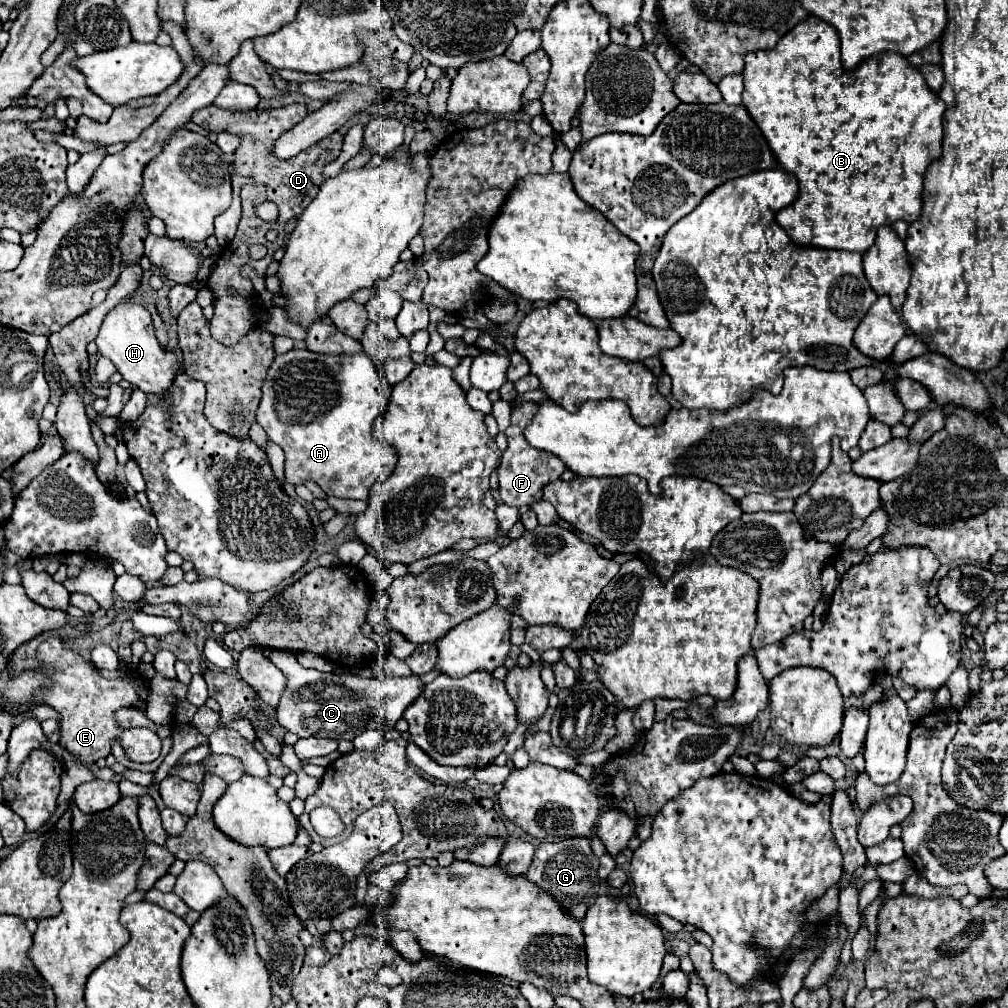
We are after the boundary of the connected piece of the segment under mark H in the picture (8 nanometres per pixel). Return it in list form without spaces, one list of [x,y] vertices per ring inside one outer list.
[[[133,302],[117,304],[105,316],[105,322],[103,322],[95,342],[97,342],[99,352],[117,366],[123,380],[127,380],[131,386],[139,388],[145,394],[159,396],[159,400],[163,400],[163,402],[169,400],[173,380],[179,374],[179,360],[177,360],[175,352],[163,348],[157,342],[153,324],[151,324],[151,316],[143,306],[133,304]]]

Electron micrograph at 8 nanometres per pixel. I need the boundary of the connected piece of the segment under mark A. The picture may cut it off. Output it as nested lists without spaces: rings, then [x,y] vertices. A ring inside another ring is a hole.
[[[291,350],[287,354],[281,354],[273,360],[269,372],[267,372],[267,378],[263,382],[263,398],[261,398],[261,404],[259,404],[259,410],[257,410],[257,422],[263,426],[263,430],[269,434],[269,440],[275,442],[277,446],[283,448],[285,452],[285,480],[293,486],[299,486],[299,484],[305,484],[307,480],[315,482],[327,496],[337,496],[337,498],[355,498],[355,500],[367,500],[369,498],[369,490],[373,488],[373,484],[377,480],[385,480],[389,478],[389,474],[393,472],[395,468],[395,462],[397,462],[397,452],[393,448],[389,448],[389,444],[385,442],[377,442],[373,438],[373,428],[375,428],[375,422],[377,418],[381,418],[387,410],[387,404],[389,404],[389,398],[391,398],[391,386],[387,384],[385,378],[381,378],[381,374],[377,372],[375,364],[371,362],[371,358],[361,352],[361,354],[339,354],[339,356],[329,356],[329,354],[315,354],[315,352],[309,352],[309,350]]]

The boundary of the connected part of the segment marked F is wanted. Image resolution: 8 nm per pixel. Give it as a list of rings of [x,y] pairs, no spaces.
[[[523,402],[521,406],[513,408],[513,412],[511,412],[511,424],[505,430],[509,446],[503,452],[501,464],[497,468],[497,472],[499,472],[499,494],[501,494],[501,500],[505,504],[509,504],[509,506],[515,506],[515,508],[519,508],[523,504],[531,506],[531,504],[539,502],[543,498],[543,486],[549,484],[549,482],[559,480],[559,476],[565,472],[565,466],[561,466],[559,458],[553,458],[553,454],[545,454],[545,450],[537,450],[537,448],[529,446],[529,442],[525,442],[523,430],[531,422],[535,410],[537,410],[535,402]]]

